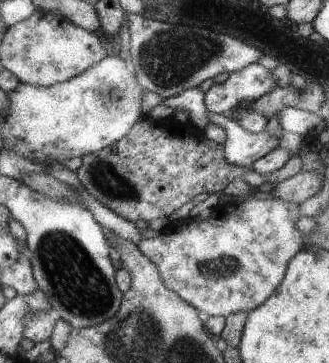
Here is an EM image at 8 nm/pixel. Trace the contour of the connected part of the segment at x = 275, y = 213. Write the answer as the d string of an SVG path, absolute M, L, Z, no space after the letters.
M247 198L245 201L237 202L237 204L230 205L229 207L223 206L217 208L213 216L208 219L192 219L186 217L179 221L175 226L171 226L169 229L164 229L159 235L154 238L144 238L139 242L140 250L152 259L152 262L159 267L163 281L167 284L167 287L178 293L187 303L195 306L204 316L223 316L228 318L230 315L236 314L237 312L252 312L256 310L260 305L263 305L269 298L272 298L274 291L280 287L284 277L286 277L286 269L288 265L293 261L296 255L300 254L302 249L305 249L305 237L300 233L300 229L296 227L296 222L302 217L299 213L298 203L288 203L282 199L254 199Z

